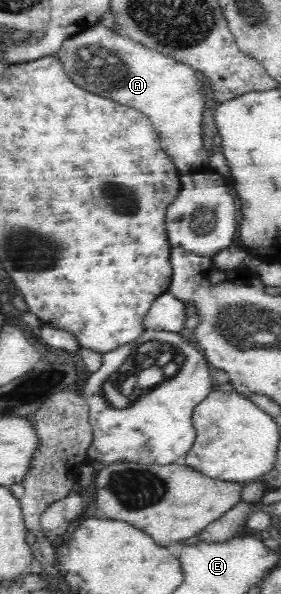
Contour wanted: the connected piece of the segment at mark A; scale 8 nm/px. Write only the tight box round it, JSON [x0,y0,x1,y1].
[56,21,210,175]

